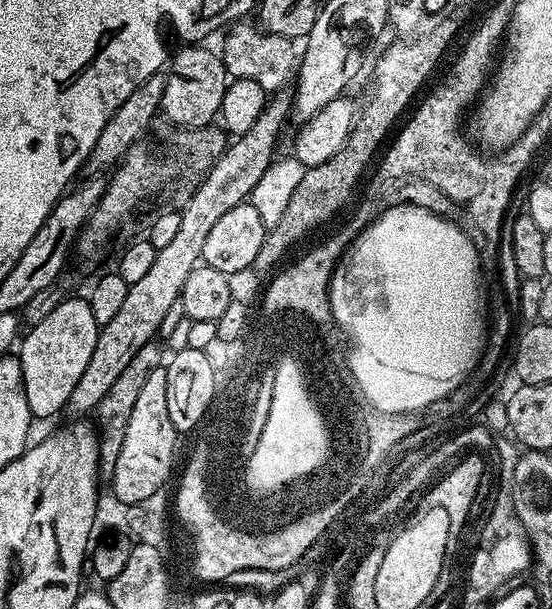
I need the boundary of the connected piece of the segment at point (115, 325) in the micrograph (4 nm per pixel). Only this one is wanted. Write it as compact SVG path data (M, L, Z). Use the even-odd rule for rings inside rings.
M282 91L271 96L260 119L252 123L251 130L234 137L218 162L193 186L194 194L187 199L186 206L181 206L180 227L176 230L172 243L158 250L156 259L152 259L151 269L144 274L144 279L130 285L120 311L108 324L99 328L96 347L92 347L92 359L88 359L84 375L80 375L76 387L72 387L72 395L68 395L65 412L71 413L71 418L82 419L87 416L85 413L93 414L112 389L116 379L123 374L124 367L128 366L145 344L158 337L158 328L160 323L164 323L168 307L180 300L185 281L202 261L204 242L208 240L212 226L228 211L232 211L232 207L243 204L249 198L256 183L260 183L264 171L268 171L268 167L275 161L279 152L278 136L286 125L286 117L288 121L291 113L292 97L289 92Z

